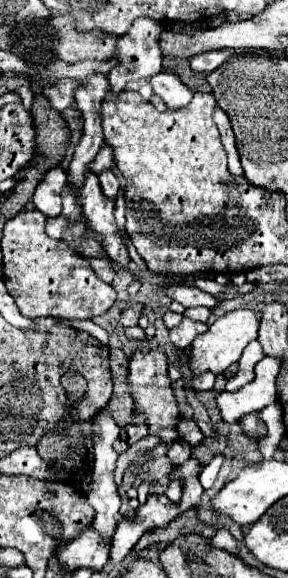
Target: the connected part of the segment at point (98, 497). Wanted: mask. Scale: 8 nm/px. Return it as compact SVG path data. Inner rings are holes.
M100 414L96 420L98 422L94 422L94 470L92 470L90 488L86 490L86 498L88 498L90 506L94 506L94 510L96 510L94 530L112 538L116 524L122 520L122 516L118 512L120 510L120 494L118 494L118 488L114 482L114 470L116 470L116 460L118 460L118 452L114 450L114 442L118 440L120 428L116 426L116 422L108 414Z

